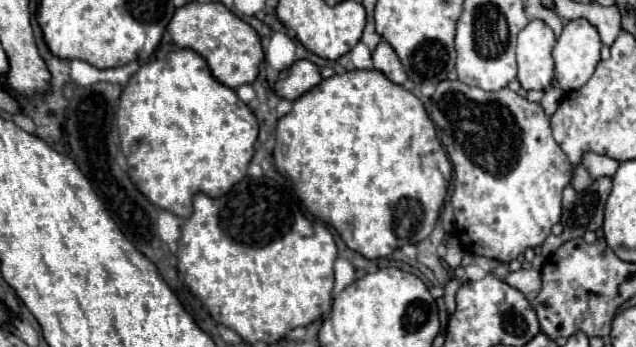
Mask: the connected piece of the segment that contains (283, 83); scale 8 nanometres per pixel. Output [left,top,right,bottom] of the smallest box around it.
[276,60,322,100]

